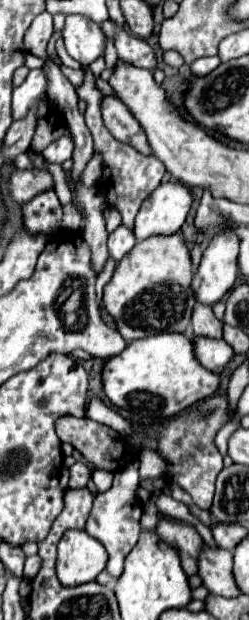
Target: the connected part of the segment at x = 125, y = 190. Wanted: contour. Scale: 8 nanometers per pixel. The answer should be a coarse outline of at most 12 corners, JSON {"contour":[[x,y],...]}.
{"contour":[[85,70],[87,102],[99,192],[133,230],[141,202],[161,184],[155,156],[115,140],[99,116],[101,92]]}

